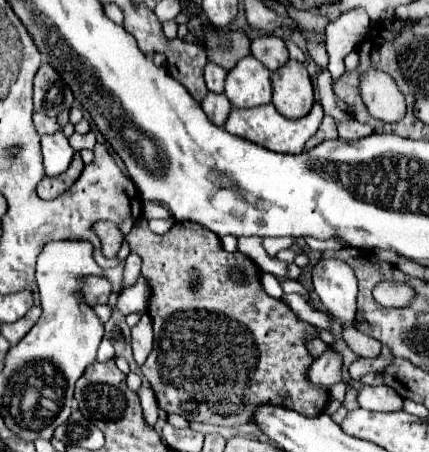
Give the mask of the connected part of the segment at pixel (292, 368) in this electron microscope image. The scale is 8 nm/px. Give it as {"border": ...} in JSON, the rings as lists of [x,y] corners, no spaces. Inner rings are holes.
{"border":[[[140,218],[126,240],[130,250],[142,258],[142,276],[150,286],[148,314],[154,324],[154,350],[142,364],[142,374],[152,384],[158,406],[166,414],[178,414],[188,422],[240,426],[246,424],[252,410],[264,402],[280,402],[306,416],[324,412],[324,390],[308,386],[312,356],[306,348],[306,340],[318,338],[318,328],[302,322],[286,302],[264,292],[260,282],[262,272],[246,254],[226,252],[216,234],[194,222],[176,222],[164,236],[158,236],[148,228],[148,220]],[[230,268],[244,270],[244,286],[230,280]]]}

